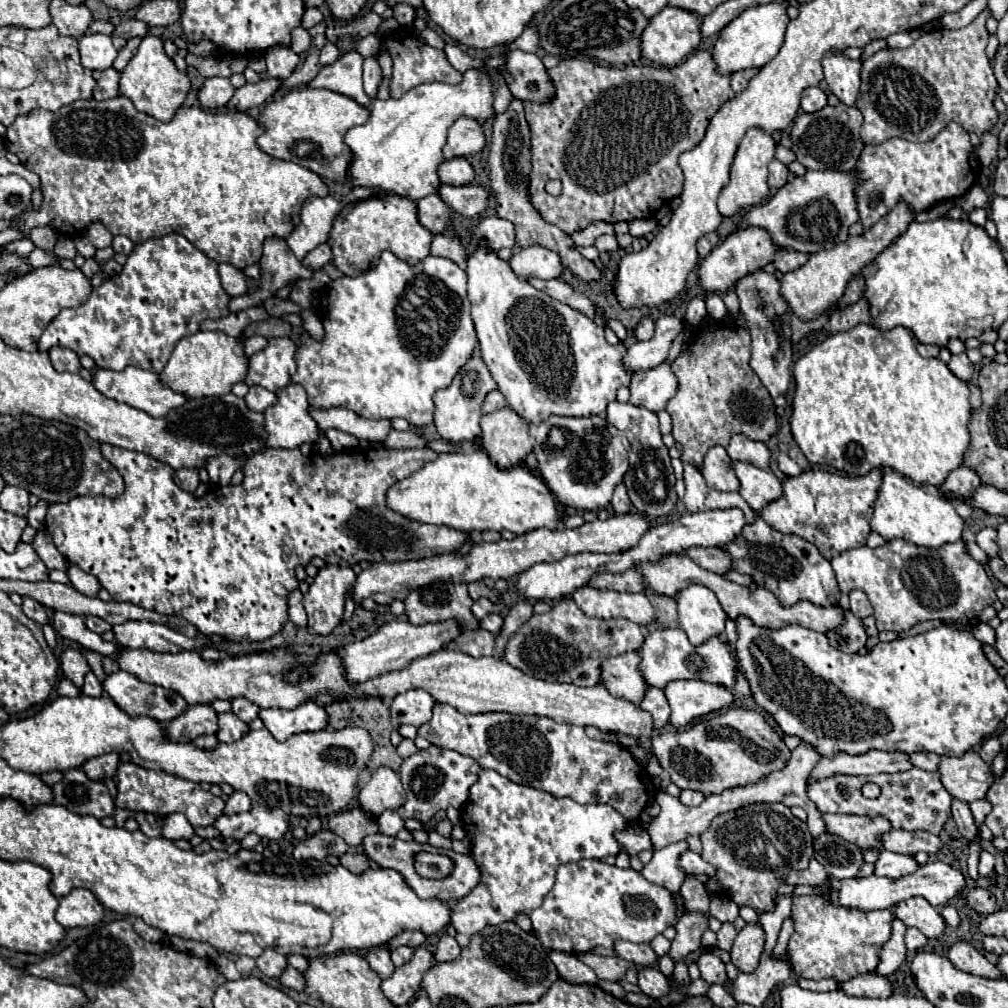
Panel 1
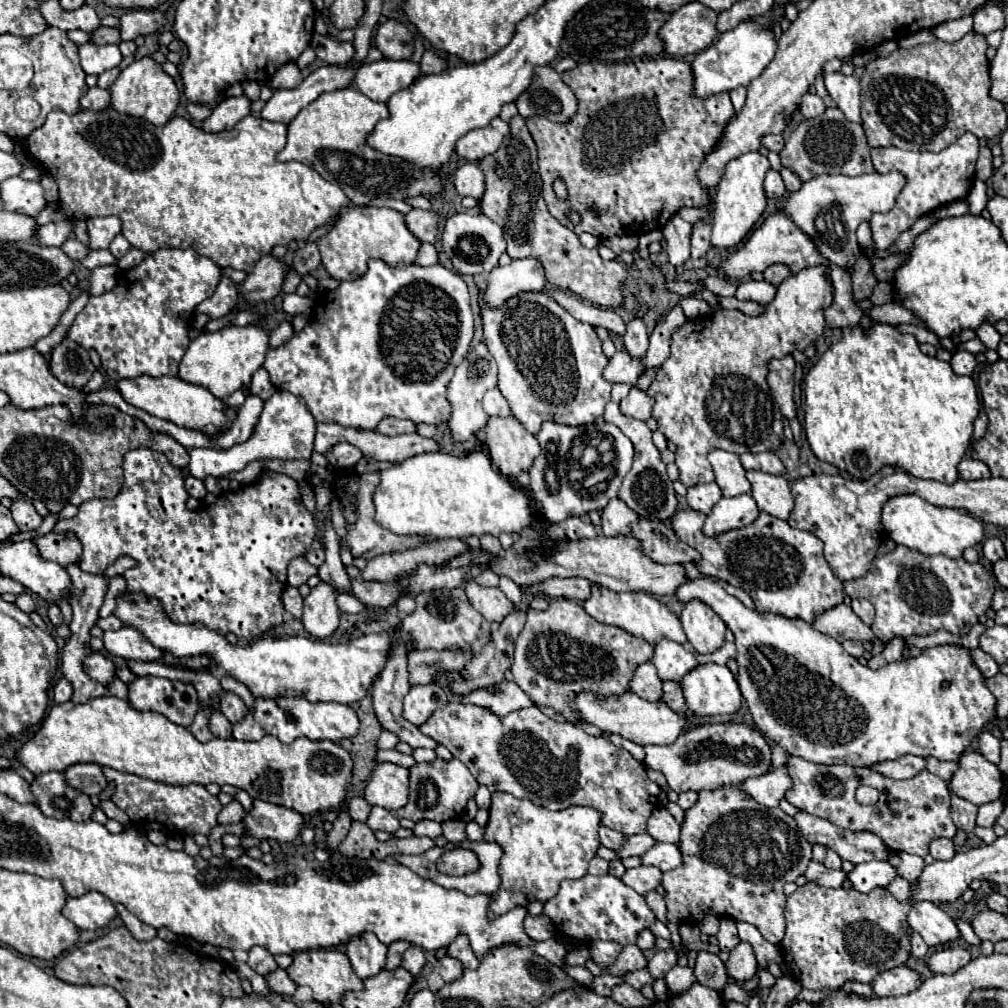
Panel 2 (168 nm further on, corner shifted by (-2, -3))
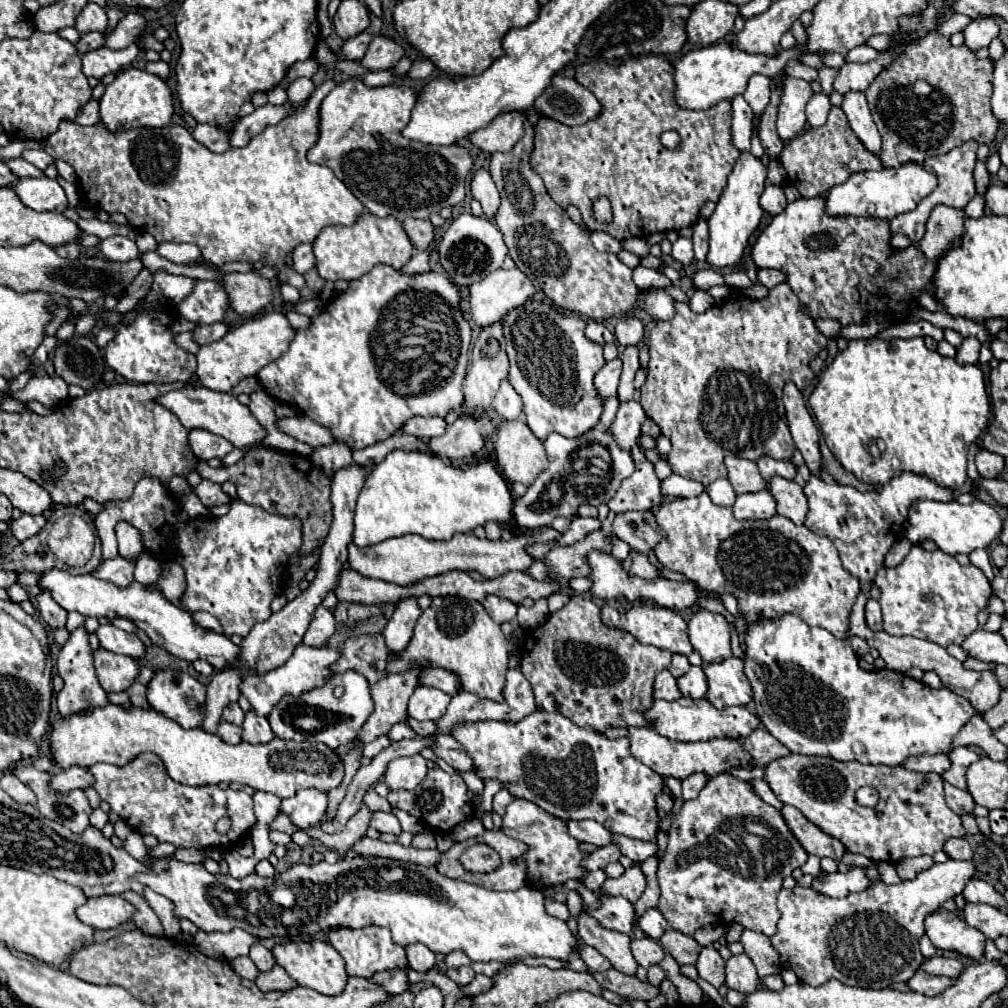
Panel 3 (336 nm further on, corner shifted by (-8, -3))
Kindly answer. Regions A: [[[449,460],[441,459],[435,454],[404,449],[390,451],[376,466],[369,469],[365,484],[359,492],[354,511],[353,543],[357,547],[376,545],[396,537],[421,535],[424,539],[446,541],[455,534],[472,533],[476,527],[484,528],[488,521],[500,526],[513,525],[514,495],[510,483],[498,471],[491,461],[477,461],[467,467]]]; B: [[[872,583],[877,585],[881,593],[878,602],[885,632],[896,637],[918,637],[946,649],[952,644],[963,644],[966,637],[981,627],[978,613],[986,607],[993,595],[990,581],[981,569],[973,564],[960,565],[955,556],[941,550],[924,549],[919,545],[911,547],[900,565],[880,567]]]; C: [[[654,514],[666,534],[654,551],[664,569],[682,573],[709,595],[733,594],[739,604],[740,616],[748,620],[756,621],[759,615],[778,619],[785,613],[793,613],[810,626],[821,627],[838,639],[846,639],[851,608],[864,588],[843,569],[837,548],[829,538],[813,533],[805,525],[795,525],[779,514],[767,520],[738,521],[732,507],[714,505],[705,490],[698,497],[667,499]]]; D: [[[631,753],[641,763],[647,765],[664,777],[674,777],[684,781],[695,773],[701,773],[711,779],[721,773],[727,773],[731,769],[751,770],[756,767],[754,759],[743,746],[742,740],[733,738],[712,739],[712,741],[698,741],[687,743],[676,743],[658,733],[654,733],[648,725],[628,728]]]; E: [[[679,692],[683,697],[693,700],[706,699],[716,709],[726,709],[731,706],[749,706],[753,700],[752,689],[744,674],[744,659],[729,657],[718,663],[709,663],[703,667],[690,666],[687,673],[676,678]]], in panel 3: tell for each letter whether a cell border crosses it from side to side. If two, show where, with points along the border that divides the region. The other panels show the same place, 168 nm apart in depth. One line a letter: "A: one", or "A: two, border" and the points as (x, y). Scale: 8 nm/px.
A: one
B: one
C: one
D: one
E: two, border (702, 667), (702, 673), (707, 686), (703, 695), (704, 698)

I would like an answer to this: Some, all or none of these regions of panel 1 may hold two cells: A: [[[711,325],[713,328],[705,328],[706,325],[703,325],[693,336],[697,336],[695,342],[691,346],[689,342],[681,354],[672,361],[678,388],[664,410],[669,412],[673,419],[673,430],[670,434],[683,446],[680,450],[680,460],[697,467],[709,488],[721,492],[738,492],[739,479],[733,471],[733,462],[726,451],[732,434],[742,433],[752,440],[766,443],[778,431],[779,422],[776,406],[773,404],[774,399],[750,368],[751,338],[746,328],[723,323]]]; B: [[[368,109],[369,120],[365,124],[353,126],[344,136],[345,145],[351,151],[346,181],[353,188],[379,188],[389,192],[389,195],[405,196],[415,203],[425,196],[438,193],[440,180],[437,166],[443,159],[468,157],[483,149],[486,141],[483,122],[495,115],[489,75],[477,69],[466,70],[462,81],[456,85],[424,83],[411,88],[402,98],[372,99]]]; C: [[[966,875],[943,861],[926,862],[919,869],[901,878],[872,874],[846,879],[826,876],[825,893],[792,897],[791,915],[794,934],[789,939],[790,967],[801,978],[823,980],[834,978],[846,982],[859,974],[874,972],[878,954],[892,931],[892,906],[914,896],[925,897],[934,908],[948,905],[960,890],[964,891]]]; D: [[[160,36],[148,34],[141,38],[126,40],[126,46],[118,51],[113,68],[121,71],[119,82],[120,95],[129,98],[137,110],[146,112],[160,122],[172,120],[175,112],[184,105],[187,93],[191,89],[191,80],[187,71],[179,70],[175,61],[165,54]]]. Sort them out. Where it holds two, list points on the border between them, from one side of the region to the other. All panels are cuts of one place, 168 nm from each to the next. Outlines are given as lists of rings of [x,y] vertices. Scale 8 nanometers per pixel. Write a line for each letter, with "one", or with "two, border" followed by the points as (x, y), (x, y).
A: two, border (725, 447), (723, 445), (713, 445), (704, 454), (698, 469)
B: two, border (482, 122), (474, 118), (460, 116), (448, 128), (445, 143), (441, 148), (444, 158)
C: two, border (820, 895), (831, 903), (848, 908), (865, 911), (882, 908), (891, 909)
D: two, border (142, 39), (133, 55), (122, 71)

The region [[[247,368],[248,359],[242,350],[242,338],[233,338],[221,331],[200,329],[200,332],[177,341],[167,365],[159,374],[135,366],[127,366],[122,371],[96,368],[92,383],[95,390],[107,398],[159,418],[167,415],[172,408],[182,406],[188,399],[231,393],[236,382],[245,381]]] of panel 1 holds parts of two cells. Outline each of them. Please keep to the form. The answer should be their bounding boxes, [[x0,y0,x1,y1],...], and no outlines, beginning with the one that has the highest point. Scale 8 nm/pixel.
[[158,329,248,399],[92,366,188,418]]

